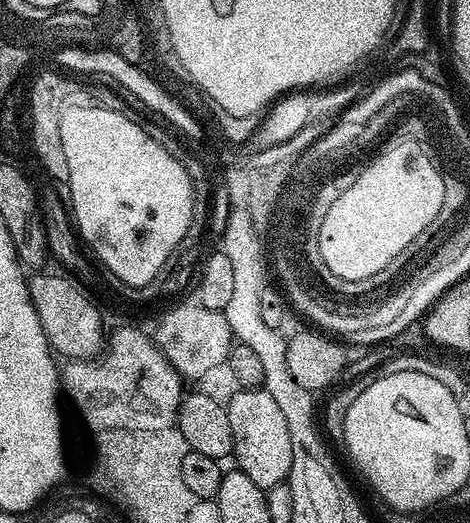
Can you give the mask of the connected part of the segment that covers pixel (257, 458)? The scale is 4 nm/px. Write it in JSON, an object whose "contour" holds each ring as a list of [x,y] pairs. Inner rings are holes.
{"contour":[[[259,387],[236,389],[232,400],[227,400],[230,417],[230,433],[234,437],[232,455],[236,459],[235,466],[254,485],[262,488],[273,487],[287,480],[292,468],[292,446],[290,445],[290,429],[286,429],[286,417],[282,417],[282,409],[278,409],[274,397]]]}

